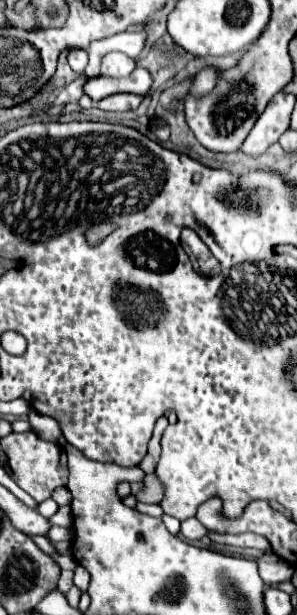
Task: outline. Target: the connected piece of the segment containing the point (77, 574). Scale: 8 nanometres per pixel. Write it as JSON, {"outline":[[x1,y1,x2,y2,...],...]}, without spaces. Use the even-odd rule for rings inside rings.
{"outline":[[78,565,76,571,74,571,74,585,80,589,80,591,86,591,88,589,88,583,90,583,90,573]]}

